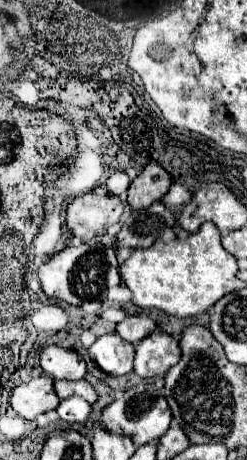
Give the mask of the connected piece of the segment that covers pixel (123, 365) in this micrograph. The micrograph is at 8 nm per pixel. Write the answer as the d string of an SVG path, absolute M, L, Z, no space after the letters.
M117 333L99 337L89 347L89 357L109 375L127 375L133 371L135 345L123 341Z

